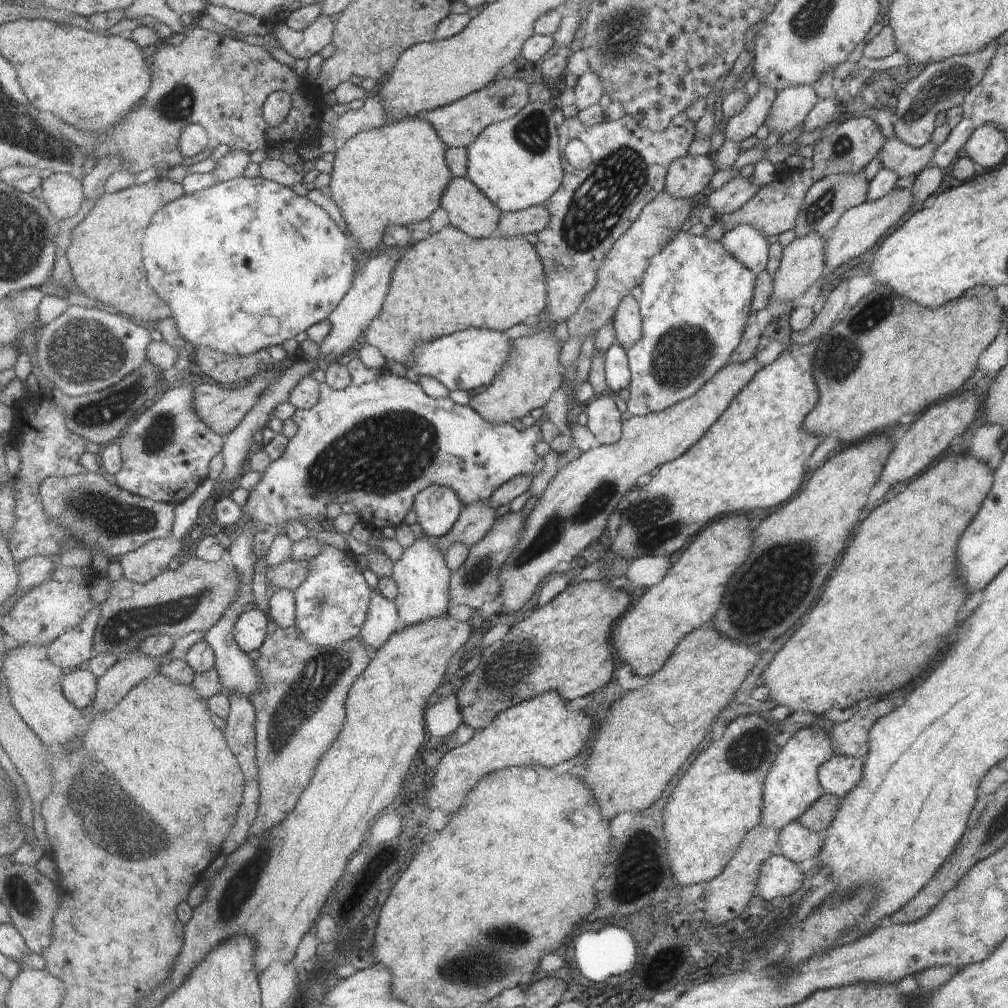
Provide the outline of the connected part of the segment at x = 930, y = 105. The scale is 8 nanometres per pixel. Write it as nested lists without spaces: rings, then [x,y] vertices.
[[[997,41],[989,42],[985,50],[977,54],[963,54],[963,56],[951,56],[943,62],[929,64],[919,76],[907,82],[899,93],[896,94],[896,102],[891,109],[893,114],[893,134],[894,138],[904,142],[911,147],[923,146],[929,142],[931,132],[936,126],[935,116],[940,112],[946,112],[948,107],[961,105],[961,94],[959,92],[969,92],[979,80],[983,78],[989,60],[995,56]]]

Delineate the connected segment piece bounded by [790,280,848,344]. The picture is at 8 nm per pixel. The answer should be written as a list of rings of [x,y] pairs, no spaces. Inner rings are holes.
[[[841,280],[829,292],[820,313],[814,315],[814,320],[803,332],[794,331],[791,334],[790,344],[809,344],[831,330],[831,327],[843,316],[846,310],[847,281]]]

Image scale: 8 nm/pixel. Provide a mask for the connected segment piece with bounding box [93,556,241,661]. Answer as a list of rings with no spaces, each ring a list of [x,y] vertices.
[[[197,556],[175,570],[164,570],[155,580],[145,584],[124,577],[109,583],[111,587],[108,599],[100,606],[102,612],[95,632],[93,658],[97,658],[99,654],[115,654],[119,661],[125,660],[133,650],[139,649],[141,644],[151,636],[170,636],[175,640],[190,632],[209,632],[226,615],[241,590],[239,570],[235,568],[233,562],[210,563]]]

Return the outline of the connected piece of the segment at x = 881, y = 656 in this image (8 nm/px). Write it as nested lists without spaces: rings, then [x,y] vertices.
[[[953,454],[953,456],[947,456],[945,460],[937,462],[935,466],[927,468],[923,474],[919,474],[911,484],[907,484],[905,490],[897,492],[891,500],[883,502],[881,506],[873,509],[873,512],[869,512],[863,520],[859,520],[859,526],[857,526],[857,532],[853,534],[853,538],[849,540],[847,548],[843,550],[843,556],[841,560],[837,562],[837,566],[833,568],[833,572],[829,574],[829,578],[825,580],[823,584],[823,590],[821,590],[821,596],[817,600],[817,604],[809,610],[807,614],[807,622],[803,622],[795,632],[793,636],[785,642],[785,646],[775,654],[773,662],[763,670],[761,674],[761,682],[763,686],[767,688],[767,698],[771,702],[775,702],[776,706],[785,706],[789,708],[789,712],[797,712],[797,710],[805,710],[805,712],[811,712],[811,714],[823,714],[833,708],[839,708],[839,710],[853,707],[854,705],[861,705],[872,699],[885,696],[897,688],[901,688],[906,683],[915,683],[921,679],[921,674],[927,672],[923,670],[925,664],[929,662],[929,658],[937,652],[937,646],[943,642],[945,634],[955,626],[955,614],[957,614],[959,608],[965,604],[970,593],[963,588],[963,584],[957,580],[959,576],[953,578],[955,572],[955,566],[953,566],[953,560],[955,560],[955,540],[959,538],[959,534],[963,532],[963,528],[969,524],[969,520],[975,516],[975,513],[981,506],[981,500],[983,496],[989,492],[989,486],[993,484],[993,469],[989,466],[985,466],[985,462],[977,460],[977,458],[965,458],[961,454]]]

